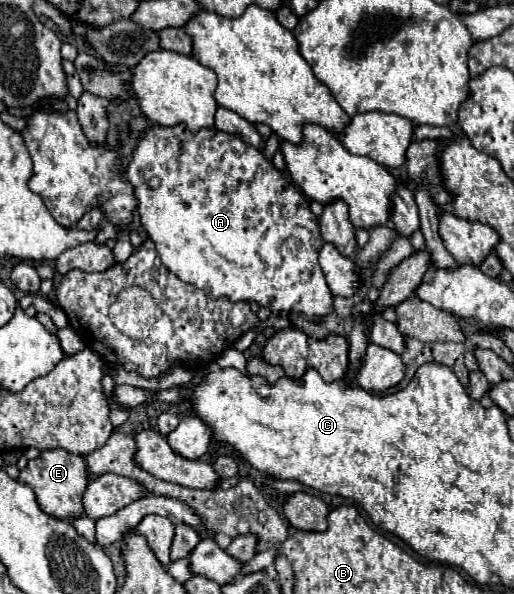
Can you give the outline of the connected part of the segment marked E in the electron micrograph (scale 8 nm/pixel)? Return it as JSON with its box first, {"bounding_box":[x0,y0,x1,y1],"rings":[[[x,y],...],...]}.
{"bounding_box":[19,448,89,520],"rings":[[[61,448],[45,450],[45,452],[41,452],[39,458],[29,460],[27,468],[21,470],[19,482],[29,484],[35,490],[35,496],[37,496],[41,510],[49,516],[55,516],[61,520],[75,520],[85,514],[81,498],[83,498],[83,492],[89,484],[89,470],[87,470],[87,462],[83,456],[71,454]]]}

